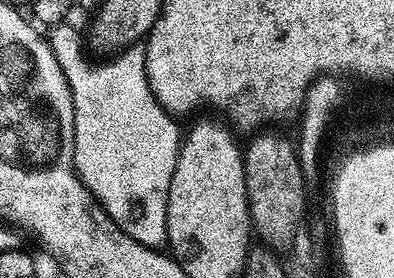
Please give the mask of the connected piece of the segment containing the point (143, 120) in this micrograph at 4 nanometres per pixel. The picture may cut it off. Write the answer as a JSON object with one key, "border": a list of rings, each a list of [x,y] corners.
{"border":[[[63,22],[57,27],[53,29],[49,33],[48,39],[50,41],[50,49],[54,51],[56,54],[56,62],[60,62],[60,66],[62,67],[62,72],[64,75],[66,75],[66,81],[68,82],[68,86],[70,87],[70,93],[72,94],[72,102],[74,103],[74,169],[77,170],[79,178],[82,180],[82,185],[90,191],[91,196],[94,197],[95,200],[98,201],[99,204],[101,204],[103,210],[107,212],[107,214],[110,215],[112,219],[116,222],[116,226],[120,226],[120,230],[124,230],[124,234],[128,234],[130,237],[134,237],[134,239],[138,242],[140,242],[141,245],[146,245],[149,248],[158,248],[161,247],[165,241],[167,236],[167,214],[168,214],[168,186],[172,186],[172,174],[176,170],[176,158],[178,157],[178,149],[180,147],[180,132],[178,136],[178,124],[173,115],[171,113],[166,112],[164,110],[164,106],[160,106],[160,102],[156,98],[156,94],[152,94],[152,90],[148,86],[148,74],[146,73],[146,50],[145,47],[141,43],[131,44],[129,48],[117,53],[113,58],[107,59],[110,60],[107,62],[107,64],[89,64],[88,61],[85,60],[84,57],[82,57],[82,44],[84,48],[84,42],[78,38],[78,32],[76,29],[73,28],[72,25],[70,25],[70,22]]]}

